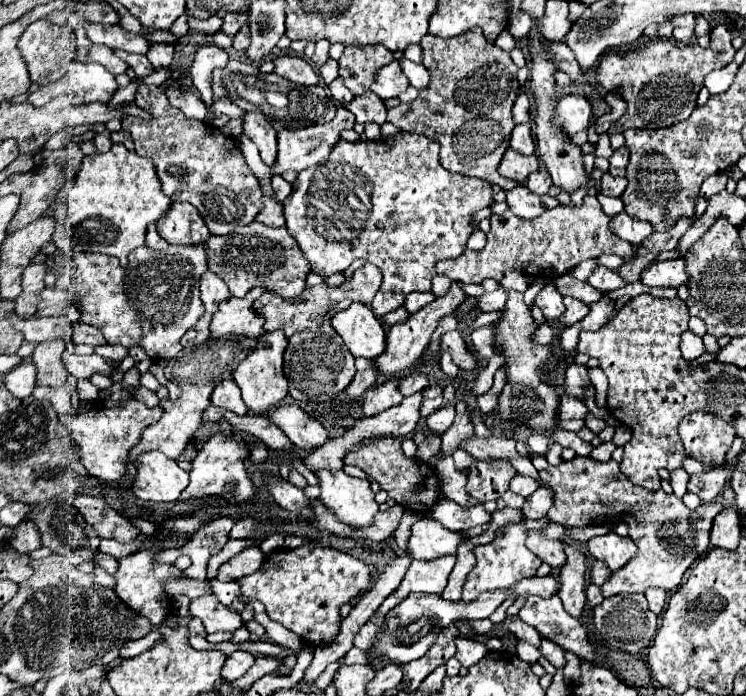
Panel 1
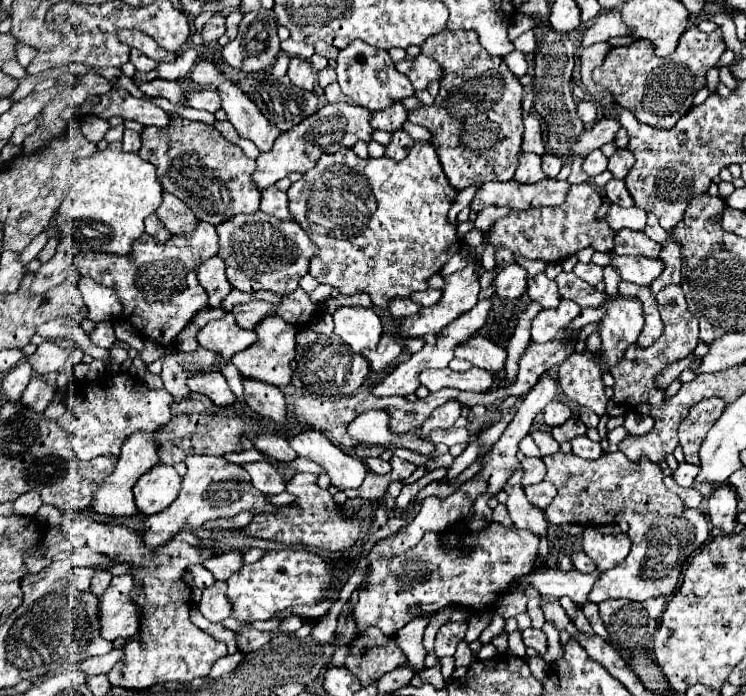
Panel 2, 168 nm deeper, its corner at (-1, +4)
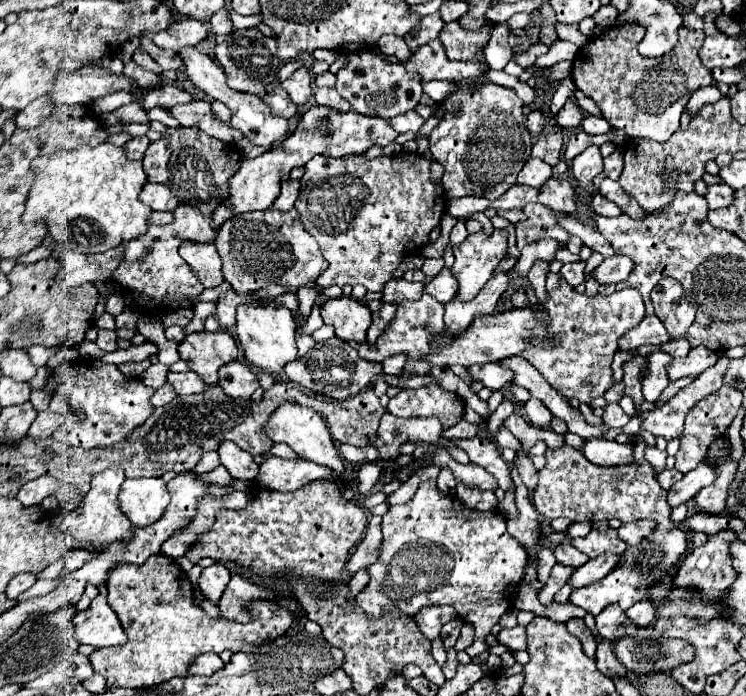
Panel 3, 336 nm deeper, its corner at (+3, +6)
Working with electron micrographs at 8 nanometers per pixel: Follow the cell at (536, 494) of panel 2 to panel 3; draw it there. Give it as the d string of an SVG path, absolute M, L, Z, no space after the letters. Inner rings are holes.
M523 446L517 450L515 462L517 462L517 470L519 470L519 476L521 476L523 484L527 486L529 492L533 492L533 490L535 490L535 484L537 484L537 470L535 470L535 466L531 464L529 454L523 450Z

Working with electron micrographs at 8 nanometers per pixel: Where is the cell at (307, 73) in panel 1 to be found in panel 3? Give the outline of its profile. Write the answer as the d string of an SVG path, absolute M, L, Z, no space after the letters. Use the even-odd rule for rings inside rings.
M307 68L295 70L281 86L297 106L303 106L313 94L311 92L311 74Z

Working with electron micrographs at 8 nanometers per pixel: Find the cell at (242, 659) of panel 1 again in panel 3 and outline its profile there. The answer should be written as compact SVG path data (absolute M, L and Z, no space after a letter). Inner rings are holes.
M203 654L203 656L199 656L191 664L191 668L187 670L187 674L191 674L191 676L211 676L213 672L221 670L223 666L225 664L223 664L223 660L217 654Z

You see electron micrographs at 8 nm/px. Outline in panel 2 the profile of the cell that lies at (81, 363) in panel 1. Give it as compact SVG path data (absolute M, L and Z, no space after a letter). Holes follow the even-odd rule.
M43 342L37 348L37 352L31 358L27 358L27 362L33 366L33 372L39 372L39 374L61 370L65 366L65 346Z

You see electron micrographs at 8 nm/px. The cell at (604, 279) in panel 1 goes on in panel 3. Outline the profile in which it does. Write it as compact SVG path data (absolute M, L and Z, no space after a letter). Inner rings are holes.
M585 262L565 264L559 274L561 274L573 288L577 288L581 282L585 282Z

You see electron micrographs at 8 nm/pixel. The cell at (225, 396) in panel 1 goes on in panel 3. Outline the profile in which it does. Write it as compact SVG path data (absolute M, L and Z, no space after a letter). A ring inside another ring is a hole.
M191 370L187 372L169 372L167 382L173 386L173 390L183 396L183 394L197 394L205 390L205 384L199 380L199 376Z

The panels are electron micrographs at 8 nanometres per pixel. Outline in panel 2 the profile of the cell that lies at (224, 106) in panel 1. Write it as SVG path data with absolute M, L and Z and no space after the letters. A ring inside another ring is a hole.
M215 90L191 92L191 94L187 94L187 98L189 98L189 104L193 108L201 108L201 110L207 110L207 112L213 112L213 114L221 108L219 94L215 94Z

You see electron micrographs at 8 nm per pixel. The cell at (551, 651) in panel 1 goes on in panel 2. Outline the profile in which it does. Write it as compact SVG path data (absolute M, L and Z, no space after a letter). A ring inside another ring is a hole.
M535 628L523 630L523 642L525 642L525 646L535 648L541 656L547 652L547 636L543 630L535 630Z

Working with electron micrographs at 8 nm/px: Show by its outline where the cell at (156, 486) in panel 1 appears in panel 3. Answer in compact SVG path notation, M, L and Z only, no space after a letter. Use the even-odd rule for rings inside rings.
M161 478L125 480L117 496L117 504L133 530L147 528L163 516L169 504L169 492Z

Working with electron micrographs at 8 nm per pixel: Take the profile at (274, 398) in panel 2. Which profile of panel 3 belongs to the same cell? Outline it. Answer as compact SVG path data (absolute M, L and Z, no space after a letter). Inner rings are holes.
M233 360L231 364L225 364L223 368L219 368L219 386L227 396L247 400L253 396L259 382L247 364Z

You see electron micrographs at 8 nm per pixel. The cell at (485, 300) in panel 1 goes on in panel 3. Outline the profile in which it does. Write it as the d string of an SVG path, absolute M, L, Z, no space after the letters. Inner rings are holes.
M547 238L547 240L537 240L527 244L527 248L521 250L521 258L515 264L515 272L519 276L525 276L529 272L529 268L533 266L535 260L547 260L551 262L555 258L555 252L559 250L559 244L555 244L555 240Z

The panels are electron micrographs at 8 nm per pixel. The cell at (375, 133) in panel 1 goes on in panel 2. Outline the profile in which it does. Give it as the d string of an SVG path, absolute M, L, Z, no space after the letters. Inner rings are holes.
M395 130L391 132L391 142L385 146L385 156L391 160L403 160L413 144L415 142L403 130Z

